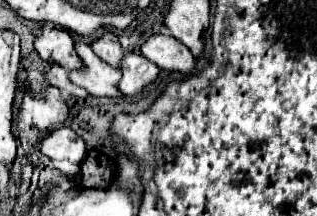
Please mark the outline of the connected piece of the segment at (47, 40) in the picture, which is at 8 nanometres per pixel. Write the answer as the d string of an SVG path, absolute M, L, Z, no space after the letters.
M45 23L41 27L41 35L35 37L35 43L33 45L35 45L35 51L39 53L39 57L45 59L45 61L59 63L65 69L81 67L79 57L75 55L73 39L61 27L55 27L51 23Z

